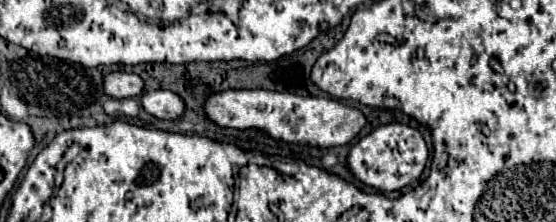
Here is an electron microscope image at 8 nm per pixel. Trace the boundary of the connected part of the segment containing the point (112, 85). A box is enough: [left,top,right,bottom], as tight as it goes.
[104,71,144,99]

